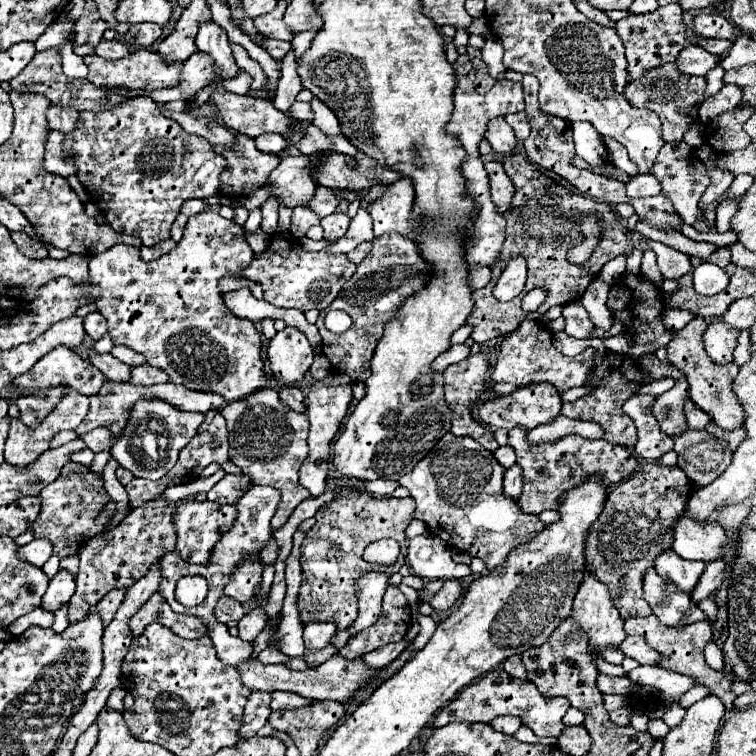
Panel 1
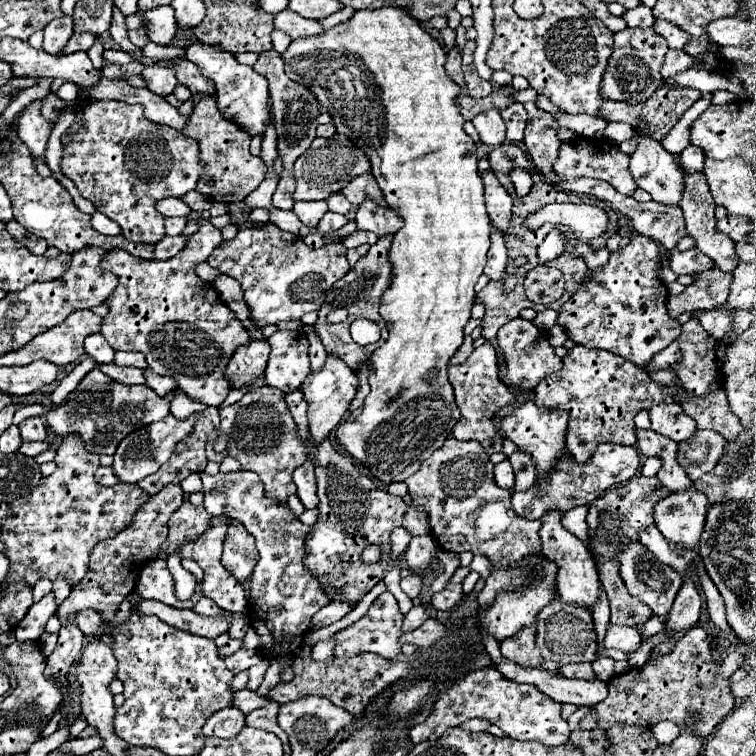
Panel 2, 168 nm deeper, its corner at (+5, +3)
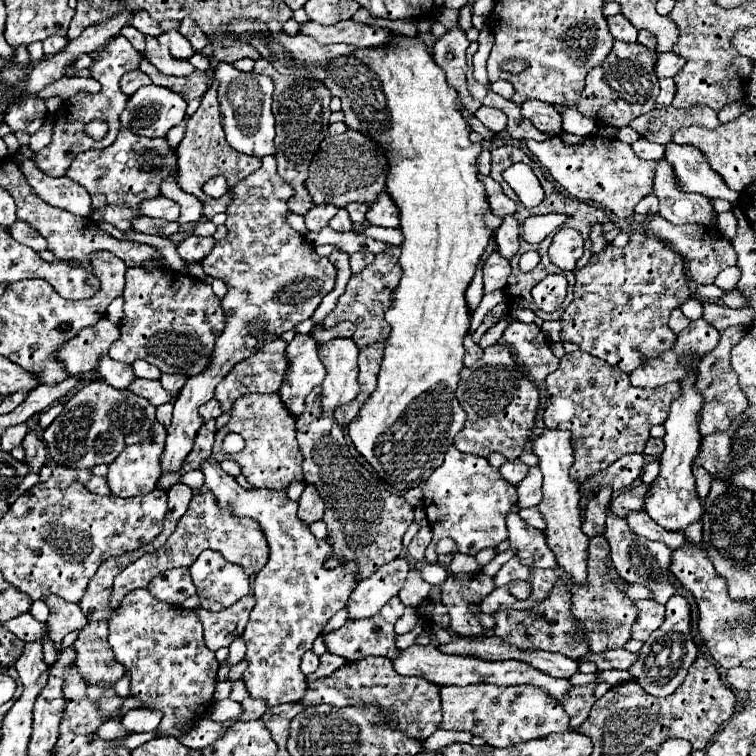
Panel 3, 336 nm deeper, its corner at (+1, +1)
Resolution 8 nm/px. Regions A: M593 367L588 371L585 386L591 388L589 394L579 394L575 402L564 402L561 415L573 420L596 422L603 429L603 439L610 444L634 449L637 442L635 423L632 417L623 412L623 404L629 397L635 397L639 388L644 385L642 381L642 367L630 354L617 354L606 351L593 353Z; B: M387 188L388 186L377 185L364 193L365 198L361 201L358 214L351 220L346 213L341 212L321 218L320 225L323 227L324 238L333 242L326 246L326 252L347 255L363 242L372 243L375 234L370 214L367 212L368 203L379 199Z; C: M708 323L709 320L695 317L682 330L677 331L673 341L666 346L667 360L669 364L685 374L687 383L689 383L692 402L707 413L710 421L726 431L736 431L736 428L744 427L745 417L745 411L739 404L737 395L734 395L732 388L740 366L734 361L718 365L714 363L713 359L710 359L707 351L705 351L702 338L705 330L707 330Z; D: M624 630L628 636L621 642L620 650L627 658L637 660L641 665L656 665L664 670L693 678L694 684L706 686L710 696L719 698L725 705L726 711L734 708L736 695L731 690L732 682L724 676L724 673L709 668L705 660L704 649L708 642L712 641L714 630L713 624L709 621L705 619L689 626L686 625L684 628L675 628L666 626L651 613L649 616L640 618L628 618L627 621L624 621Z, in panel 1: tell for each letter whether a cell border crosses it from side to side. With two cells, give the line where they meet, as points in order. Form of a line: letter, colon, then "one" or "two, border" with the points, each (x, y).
A: one
B: two, border (350, 220), (344, 234), (333, 243)
C: one
D: two, border (628, 635), (639, 634), (644, 638), (646, 643), (658, 654), (659, 658), (656, 664)

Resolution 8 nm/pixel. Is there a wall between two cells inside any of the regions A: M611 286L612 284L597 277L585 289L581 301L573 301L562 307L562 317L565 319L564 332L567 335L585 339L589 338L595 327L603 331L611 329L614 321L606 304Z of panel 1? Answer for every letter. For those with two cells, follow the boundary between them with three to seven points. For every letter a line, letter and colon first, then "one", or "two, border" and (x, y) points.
A: two, border (581, 301), (580, 303), (594, 327)

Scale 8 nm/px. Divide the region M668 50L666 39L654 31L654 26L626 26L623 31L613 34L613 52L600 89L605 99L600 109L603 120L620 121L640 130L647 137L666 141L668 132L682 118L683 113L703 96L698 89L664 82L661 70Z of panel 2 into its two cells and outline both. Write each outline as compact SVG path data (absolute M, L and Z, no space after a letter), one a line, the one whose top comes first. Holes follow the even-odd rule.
M626 26L623 31L613 34L613 52L600 89L604 99L635 104L651 97L656 88L664 82L661 70L668 50L666 39L654 31L654 26L650 28Z
M663 82L656 91L652 93L651 97L648 97L641 103L631 104L626 101L616 100L604 100L602 108L600 109L600 115L603 120L607 122L620 121L631 125L632 128L640 130L640 133L647 137L653 137L654 139L664 142L666 141L668 132L674 128L683 113L688 110L694 104L697 99L703 96L701 91L690 87L680 87L680 85L670 84Z

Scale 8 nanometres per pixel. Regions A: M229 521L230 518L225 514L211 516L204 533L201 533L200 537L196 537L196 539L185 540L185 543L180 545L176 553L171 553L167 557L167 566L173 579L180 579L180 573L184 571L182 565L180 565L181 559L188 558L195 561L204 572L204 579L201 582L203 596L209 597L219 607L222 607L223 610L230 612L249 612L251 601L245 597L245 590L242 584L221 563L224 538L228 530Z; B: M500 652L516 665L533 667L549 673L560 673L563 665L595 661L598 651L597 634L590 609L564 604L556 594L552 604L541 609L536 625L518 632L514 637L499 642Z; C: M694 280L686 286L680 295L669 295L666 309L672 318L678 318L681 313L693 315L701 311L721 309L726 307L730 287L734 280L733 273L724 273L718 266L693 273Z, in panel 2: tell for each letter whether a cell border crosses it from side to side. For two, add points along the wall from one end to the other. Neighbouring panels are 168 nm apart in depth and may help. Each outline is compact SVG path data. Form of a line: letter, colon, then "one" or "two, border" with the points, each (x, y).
A: one
B: one
C: one

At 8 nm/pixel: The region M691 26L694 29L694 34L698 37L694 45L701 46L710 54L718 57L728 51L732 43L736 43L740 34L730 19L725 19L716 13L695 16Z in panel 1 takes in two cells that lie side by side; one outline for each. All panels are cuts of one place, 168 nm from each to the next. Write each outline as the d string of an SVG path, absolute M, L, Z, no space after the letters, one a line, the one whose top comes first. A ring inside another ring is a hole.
M704 13L695 16L691 26L697 37L724 39L729 40L731 43L736 43L737 37L740 34L738 28L730 22L730 19L725 19L716 13Z
M698 37L694 42L694 45L701 46L701 48L707 50L710 54L721 57L723 52L726 52L731 48L732 43L729 42L729 40L724 39Z

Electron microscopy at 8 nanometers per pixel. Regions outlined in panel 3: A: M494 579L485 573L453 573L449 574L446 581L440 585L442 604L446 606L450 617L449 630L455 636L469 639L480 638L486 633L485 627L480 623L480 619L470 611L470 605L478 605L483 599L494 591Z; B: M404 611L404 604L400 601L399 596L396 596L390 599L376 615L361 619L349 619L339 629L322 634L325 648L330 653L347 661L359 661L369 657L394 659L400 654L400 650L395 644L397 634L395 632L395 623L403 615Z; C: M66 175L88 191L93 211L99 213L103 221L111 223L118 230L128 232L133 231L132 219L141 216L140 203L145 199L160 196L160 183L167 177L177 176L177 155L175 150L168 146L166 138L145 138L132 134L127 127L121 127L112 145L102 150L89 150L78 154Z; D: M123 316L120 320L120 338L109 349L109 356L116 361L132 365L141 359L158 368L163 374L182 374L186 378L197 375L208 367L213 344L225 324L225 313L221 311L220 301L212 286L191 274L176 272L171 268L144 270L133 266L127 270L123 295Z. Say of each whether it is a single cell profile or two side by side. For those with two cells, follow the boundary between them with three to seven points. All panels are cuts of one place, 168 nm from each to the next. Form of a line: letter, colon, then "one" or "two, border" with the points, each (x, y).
A: one
B: one
C: one
D: one

